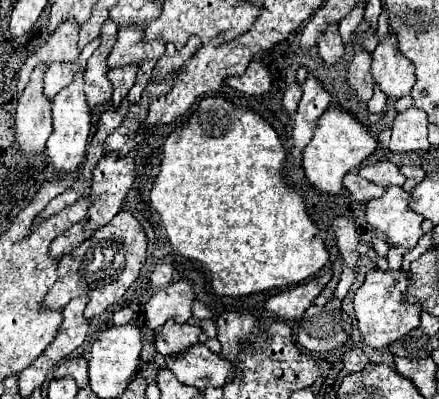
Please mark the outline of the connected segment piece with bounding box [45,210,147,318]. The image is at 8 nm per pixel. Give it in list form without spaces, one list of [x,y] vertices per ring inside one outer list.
[[[121,210],[107,226],[99,228],[81,246],[67,252],[59,260],[59,278],[45,298],[45,308],[61,308],[71,298],[87,294],[91,300],[85,308],[85,318],[99,316],[107,306],[121,300],[127,288],[137,280],[145,266],[147,236],[131,210]]]

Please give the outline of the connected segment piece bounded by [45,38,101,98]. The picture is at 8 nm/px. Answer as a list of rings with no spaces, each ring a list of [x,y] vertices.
[[[95,38],[91,40],[81,56],[77,58],[77,62],[73,63],[53,63],[47,74],[45,74],[45,94],[47,98],[53,98],[61,88],[65,88],[65,84],[69,84],[73,79],[73,76],[77,70],[81,70],[85,64],[87,64],[87,58],[97,50],[97,44],[101,44],[101,38]]]

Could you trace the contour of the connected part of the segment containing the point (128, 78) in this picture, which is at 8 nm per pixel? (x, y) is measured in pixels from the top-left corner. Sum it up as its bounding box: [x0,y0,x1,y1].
[109,62,139,108]

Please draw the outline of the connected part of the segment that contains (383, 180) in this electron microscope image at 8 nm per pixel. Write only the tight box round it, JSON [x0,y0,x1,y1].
[359,162,405,186]

